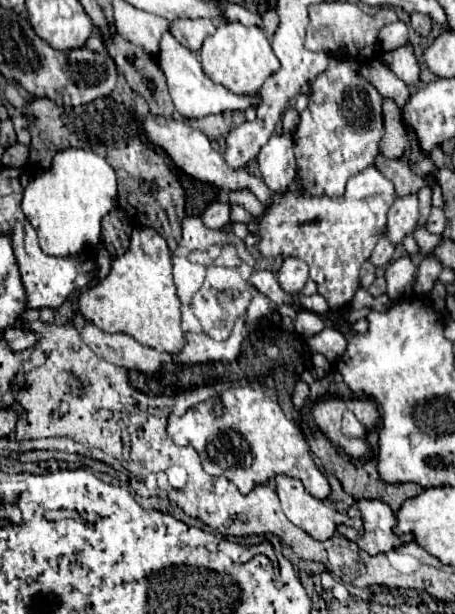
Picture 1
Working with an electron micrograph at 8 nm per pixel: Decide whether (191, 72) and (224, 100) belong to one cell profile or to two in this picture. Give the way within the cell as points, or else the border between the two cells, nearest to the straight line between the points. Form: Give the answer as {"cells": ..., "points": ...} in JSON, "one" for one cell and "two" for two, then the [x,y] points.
{"cells":"one","points":[[202,93]]}

